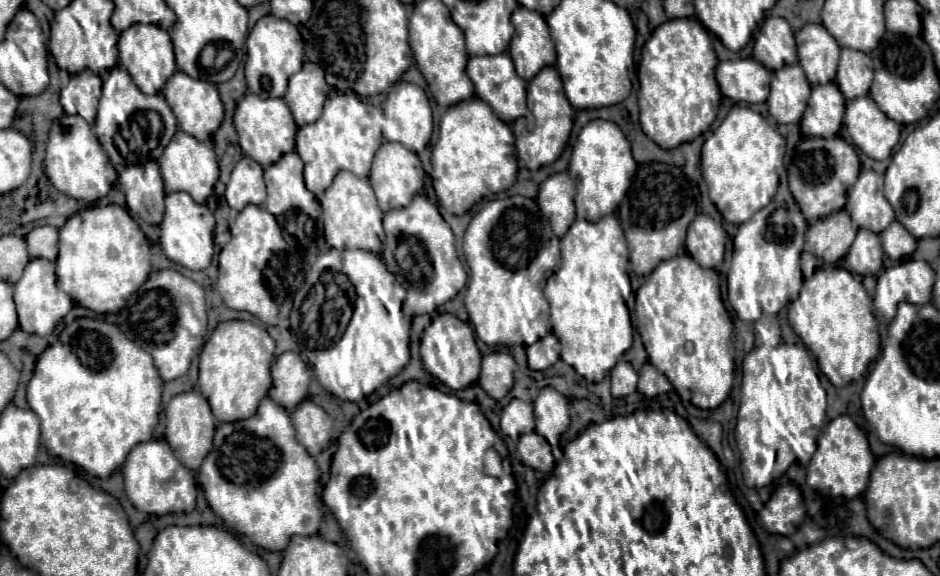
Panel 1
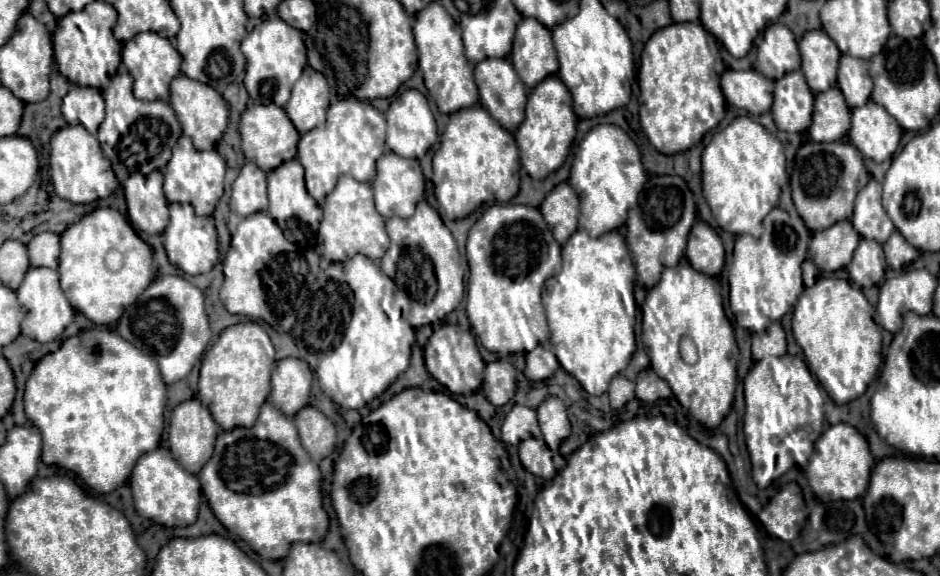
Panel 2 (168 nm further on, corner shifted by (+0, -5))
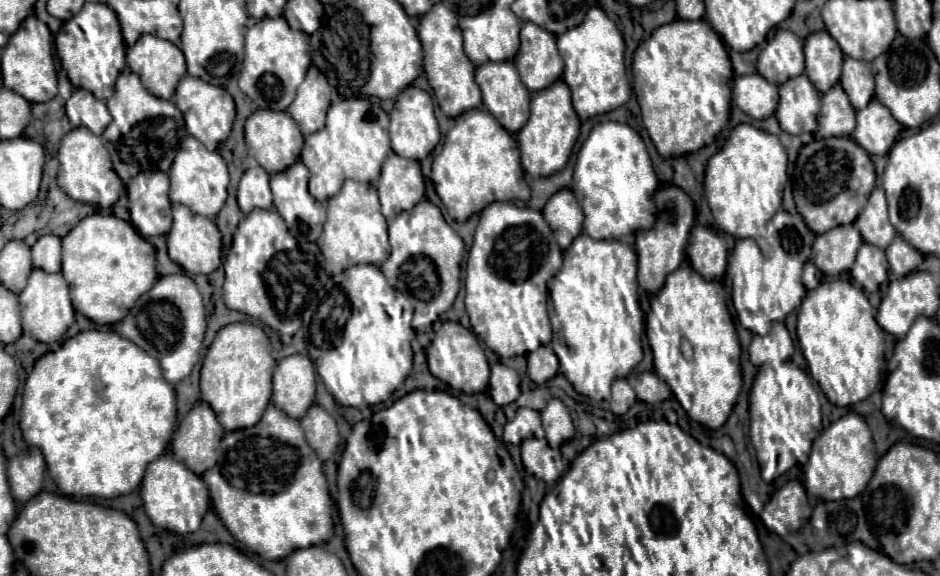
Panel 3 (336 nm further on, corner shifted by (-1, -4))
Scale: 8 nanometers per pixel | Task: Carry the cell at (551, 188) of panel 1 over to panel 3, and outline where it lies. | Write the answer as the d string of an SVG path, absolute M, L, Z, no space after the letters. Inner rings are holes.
M567 188L559 190L549 198L549 202L543 208L543 216L547 218L547 224L551 226L555 240L563 250L567 250L573 238L581 234L583 210L573 192Z

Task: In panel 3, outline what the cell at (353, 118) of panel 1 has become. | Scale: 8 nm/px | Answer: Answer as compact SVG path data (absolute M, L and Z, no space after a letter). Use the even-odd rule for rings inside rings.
M345 98L339 104L333 104L327 112L327 124L323 130L317 130L305 138L305 146L301 152L301 162L309 168L309 194L317 198L319 202L329 200L335 196L343 184L345 178L357 180L357 182L375 182L381 172L381 164L385 156L389 154L389 134L387 134L389 118L383 110L375 110L373 104L367 98Z

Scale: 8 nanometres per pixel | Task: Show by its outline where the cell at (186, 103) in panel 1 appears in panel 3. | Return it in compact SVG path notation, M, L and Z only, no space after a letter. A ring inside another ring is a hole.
M183 76L179 80L173 102L183 112L187 132L195 136L207 150L217 150L219 144L229 136L233 120L235 120L235 104L233 104L233 98L227 94L227 90L207 84L201 78Z

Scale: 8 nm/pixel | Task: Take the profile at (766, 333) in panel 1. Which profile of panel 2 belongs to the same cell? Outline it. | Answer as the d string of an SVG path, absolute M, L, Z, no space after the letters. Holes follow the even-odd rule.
M772 329L766 335L752 335L751 332L751 352L756 361L762 357L770 355L784 355L786 353L786 343L784 343L784 331L782 329Z

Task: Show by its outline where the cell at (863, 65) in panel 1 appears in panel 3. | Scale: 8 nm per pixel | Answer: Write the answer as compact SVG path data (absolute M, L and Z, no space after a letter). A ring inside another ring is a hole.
M845 58L843 74L841 74L839 84L847 92L847 96L849 96L855 110L861 110L873 98L873 90L875 90L873 72L871 72L869 64L863 62L863 60Z

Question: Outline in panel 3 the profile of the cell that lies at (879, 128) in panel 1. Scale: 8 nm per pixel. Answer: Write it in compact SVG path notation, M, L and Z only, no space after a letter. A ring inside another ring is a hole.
M875 98L869 102L867 108L857 110L857 128L853 132L853 138L869 154L889 154L899 138L899 132L901 124L895 122L895 118L891 118L891 112Z

